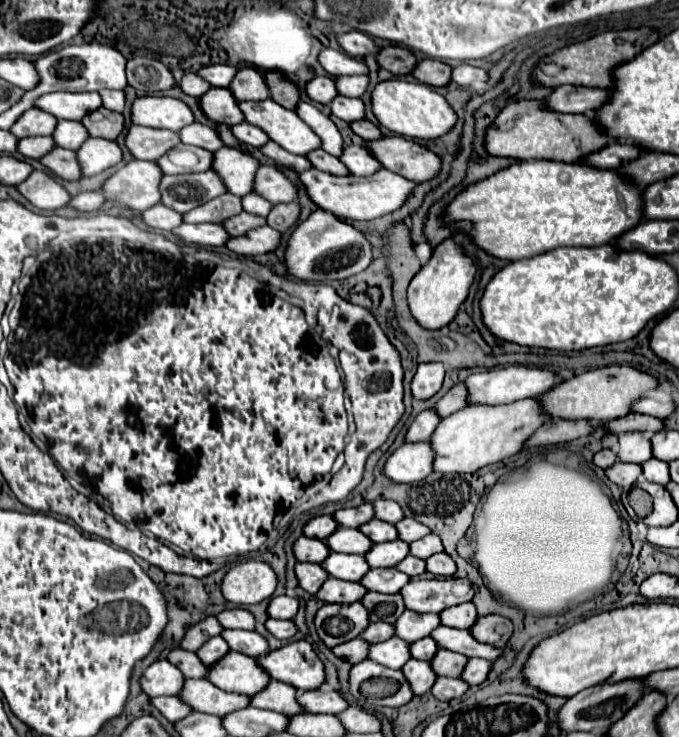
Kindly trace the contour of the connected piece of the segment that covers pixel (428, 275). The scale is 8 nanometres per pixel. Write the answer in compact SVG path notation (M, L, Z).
M453 239L443 241L433 251L429 263L413 277L407 289L407 305L409 305L409 311L413 313L413 319L423 329L433 329L433 331L449 325L457 315L459 305L467 299L473 277L475 277L473 261L461 251L461 247L457 247Z

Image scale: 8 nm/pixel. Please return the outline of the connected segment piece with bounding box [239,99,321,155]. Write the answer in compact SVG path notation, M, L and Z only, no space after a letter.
M273 99L241 101L239 109L247 123L265 131L269 139L293 155L305 155L321 147L319 137L305 125L295 111L277 105Z

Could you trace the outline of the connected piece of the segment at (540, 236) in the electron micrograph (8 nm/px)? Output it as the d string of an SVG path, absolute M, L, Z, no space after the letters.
M515 161L511 163L509 167L489 175L487 179L483 181L477 181L469 187L465 187L453 201L449 201L449 205L445 207L445 211L441 213L441 219L445 225L455 225L455 223L469 223L469 229L467 229L467 235L471 237L471 241L483 249L487 255L495 257L495 259L503 259L503 261L515 261L515 259L527 259L531 255L541 255L545 251L551 251L551 249L557 249L557 247L599 247L599 245L607 245L611 241L615 241L621 233L625 233L627 229L635 227L639 221L641 221L641 205L643 205L643 199L641 199L641 191L643 187L637 187L633 185L629 179L621 177L617 171L609 171L609 169L595 169L595 167L587 167L583 163L559 163L559 161Z

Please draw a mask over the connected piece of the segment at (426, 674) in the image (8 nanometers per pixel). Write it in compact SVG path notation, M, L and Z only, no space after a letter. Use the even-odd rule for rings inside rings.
M409 659L403 669L405 673L405 679L409 681L411 689L413 689L413 695L423 695L429 691L429 687L433 685L435 681L435 673L429 665L429 661L419 661L419 659Z

